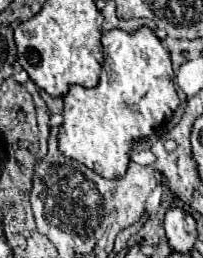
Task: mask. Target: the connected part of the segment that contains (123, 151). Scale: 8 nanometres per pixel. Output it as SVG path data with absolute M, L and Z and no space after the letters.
M140 27L132 33L122 29L112 29L102 35L102 43L104 43L104 63L102 63L100 83L92 89L74 85L70 87L68 95L64 95L64 113L62 113L64 123L58 135L58 149L64 157L76 159L78 163L86 165L98 175L106 179L116 179L126 175L132 145L138 139L146 139L154 135L154 131L174 115L174 111L180 105L180 99L176 95L176 87L172 81L174 71L172 71L170 55L152 29Z

